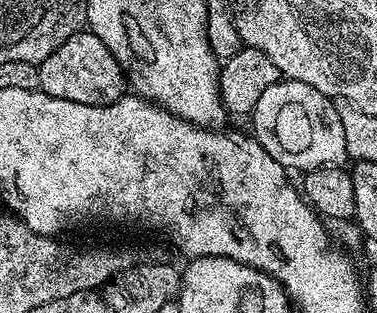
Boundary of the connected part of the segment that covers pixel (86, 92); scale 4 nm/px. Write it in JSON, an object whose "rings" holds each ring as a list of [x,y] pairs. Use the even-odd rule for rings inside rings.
{"rings":[[[89,31],[72,35],[72,39],[60,43],[60,47],[56,47],[56,51],[52,51],[52,55],[38,65],[38,74],[41,92],[72,103],[111,105],[128,93],[128,82],[120,63],[112,51],[100,43],[98,36]]]}

